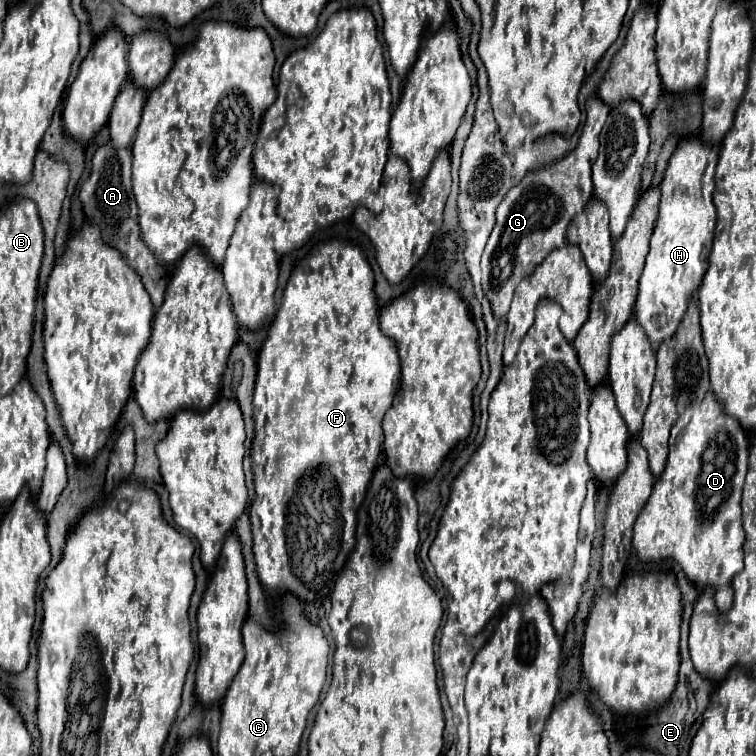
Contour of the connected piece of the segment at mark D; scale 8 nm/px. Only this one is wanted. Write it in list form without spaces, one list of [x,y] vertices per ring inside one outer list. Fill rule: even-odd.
[[[709,391],[701,401],[697,401],[695,405],[689,405],[677,419],[677,423],[671,429],[671,437],[669,437],[669,457],[667,457],[667,465],[663,475],[655,481],[653,485],[653,493],[647,499],[645,507],[641,509],[635,527],[633,527],[633,547],[639,555],[639,559],[643,561],[657,561],[657,559],[665,559],[671,557],[675,559],[681,569],[685,571],[685,575],[689,577],[689,581],[693,581],[699,587],[705,585],[713,585],[717,589],[715,601],[721,613],[725,613],[731,607],[731,581],[735,575],[739,575],[743,571],[743,529],[741,529],[741,489],[743,489],[743,481],[745,481],[745,473],[747,473],[747,455],[749,455],[749,433],[743,429],[739,429],[739,421],[735,421],[735,417],[727,417],[727,413],[723,413],[723,405],[719,405],[719,401],[715,401],[713,393]]]

